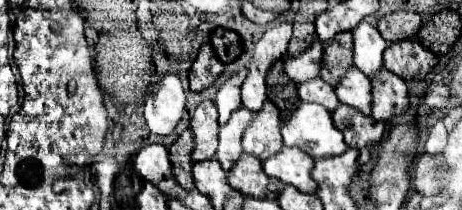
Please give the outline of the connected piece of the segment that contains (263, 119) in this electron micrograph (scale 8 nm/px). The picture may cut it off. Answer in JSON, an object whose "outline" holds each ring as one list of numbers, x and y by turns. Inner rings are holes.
{"outline":[[265,102,261,112,253,114,251,124,243,132,243,152,257,156,259,160,267,160,283,148,281,140,281,118,279,110,273,102]]}

